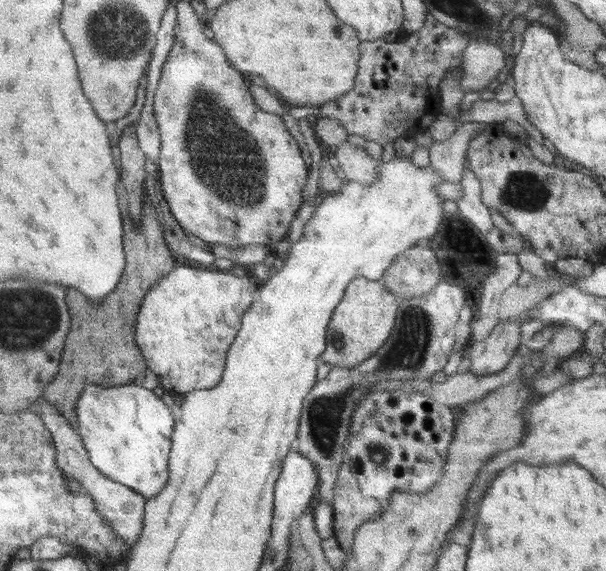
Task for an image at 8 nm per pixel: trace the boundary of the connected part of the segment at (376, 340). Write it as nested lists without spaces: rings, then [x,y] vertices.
[[[359,277],[349,283],[345,297],[332,316],[328,328],[328,345],[320,356],[332,367],[355,367],[375,355],[388,340],[396,320],[399,300],[386,290],[383,281]]]

